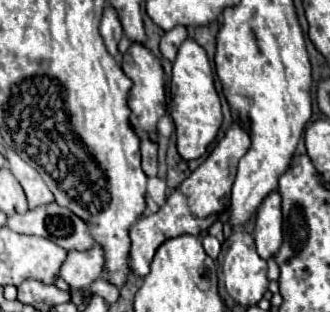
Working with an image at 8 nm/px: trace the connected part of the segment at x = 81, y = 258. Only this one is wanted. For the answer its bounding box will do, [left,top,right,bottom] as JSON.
[61,243,105,289]

